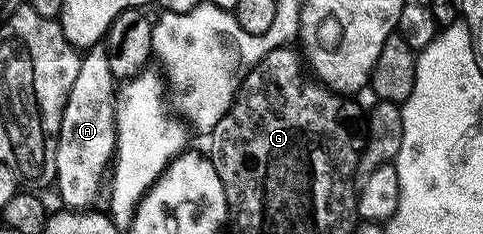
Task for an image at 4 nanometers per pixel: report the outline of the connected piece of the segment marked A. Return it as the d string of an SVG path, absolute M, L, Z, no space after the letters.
M99 44L87 49L81 55L82 63L80 64L80 72L76 72L76 81L72 83L72 92L68 92L68 104L64 104L64 116L60 120L60 136L56 144L56 187L58 186L58 194L62 197L61 205L66 208L90 208L95 204L98 196L98 181L102 178L102 168L111 163L114 157L114 151L118 144L118 129L116 128L116 120L114 119L114 107L116 105L116 79L112 72L112 64L110 63L110 52L105 45Z

